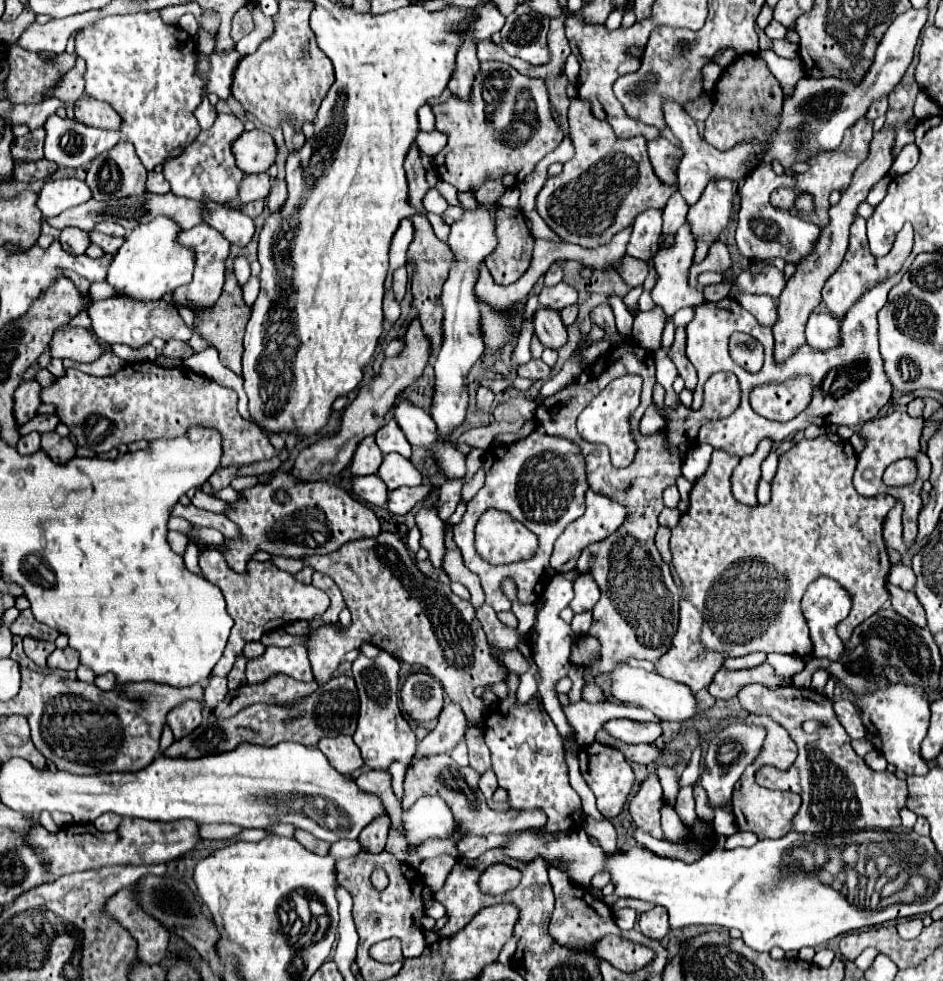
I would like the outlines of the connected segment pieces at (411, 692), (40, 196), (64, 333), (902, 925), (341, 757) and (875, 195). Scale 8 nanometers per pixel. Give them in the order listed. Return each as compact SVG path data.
M411 673L401 687L401 703L415 721L437 719L443 707L443 687L429 673Z
M73 177L55 179L55 181L47 181L37 193L37 207L45 217L53 217L89 199L91 199L91 191L85 181L79 181Z
M59 327L49 345L52 358L73 359L79 363L91 363L101 357L103 349L91 329L83 327Z
M903 919L897 923L897 931L903 939L915 939L923 929L921 919Z
M349 735L325 737L317 743L317 749L329 759L331 767L335 767L341 775L351 775L363 765L359 747L353 743Z
M885 176L883 179L881 179L881 181L879 181L879 183L876 183L871 188L867 197L870 204L875 206L875 204L879 204L883 200L891 180L892 178L890 176Z

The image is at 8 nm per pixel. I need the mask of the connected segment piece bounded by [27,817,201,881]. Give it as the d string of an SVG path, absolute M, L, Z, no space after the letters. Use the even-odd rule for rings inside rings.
M125 817L117 831L99 833L91 823L69 825L63 827L57 835L47 833L43 827L33 827L29 837L29 845L41 859L49 861L49 879L59 879L61 875L69 875L75 871L99 869L105 865L157 865L167 863L183 853L191 851L201 837L197 835L197 823L185 819L177 823L153 823L147 819L129 819Z

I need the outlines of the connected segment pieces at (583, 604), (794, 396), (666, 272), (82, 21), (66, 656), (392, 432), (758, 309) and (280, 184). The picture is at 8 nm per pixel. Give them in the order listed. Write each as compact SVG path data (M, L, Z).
M581 573L573 581L573 591L575 591L575 597L569 603L569 607L573 609L573 613L591 611L593 603L597 603L597 599L599 599L599 587L597 587L595 579L589 573Z
M809 375L791 377L783 383L759 385L751 391L749 401L755 413L771 421L789 421L797 417L809 403L813 385Z
M679 227L679 231L675 233L675 247L671 249L663 249L661 253L655 255L655 269L659 273L659 281L655 285L655 289L651 291L653 301L657 305L663 307L665 315L675 315L681 307L695 307L697 303L703 301L703 293L699 289L691 289L689 287L689 267L693 265L693 253L695 253L695 245L693 245L693 237L691 231L683 227Z
M99 9L81 13L81 15L71 15L71 17L65 17L65 19L51 19L49 23L43 25L34 22L21 33L19 45L27 51L63 53L65 45L67 45L67 39L75 31L79 31L85 25L91 25L97 19L101 19Z
M71 647L65 649L55 649L49 659L47 659L47 667L51 669L65 669L65 671L75 671L79 667L79 659L77 659L77 651L73 651Z
M389 419L387 425L383 425L377 433L375 433L375 441L379 445L379 449L387 455L387 453L399 453L403 457L411 457L411 445L405 439L403 431L397 427L395 419Z
M735 293L735 299L737 299L737 303L741 303L741 307L745 307L749 313L753 313L761 325L767 325L767 327L775 325L775 321L777 321L777 305L775 305L775 301L771 297Z
M277 177L271 179L271 191L269 191L269 197L267 197L269 211L277 211L277 207L281 207L285 199L287 199L285 181L283 179L277 179Z

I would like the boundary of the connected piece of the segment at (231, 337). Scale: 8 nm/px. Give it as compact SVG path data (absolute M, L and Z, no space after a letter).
M227 269L227 273L225 273L223 293L217 299L217 303L213 305L213 311L195 311L195 317L197 317L197 323L193 325L193 331L197 331L209 345L213 345L219 351L219 359L221 359L221 363L225 367L229 367L231 371L241 375L243 333L245 333L245 325L247 325L247 321L251 317L251 309L245 305L241 287L239 287L239 283L237 283L231 269Z

